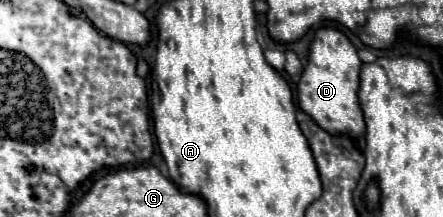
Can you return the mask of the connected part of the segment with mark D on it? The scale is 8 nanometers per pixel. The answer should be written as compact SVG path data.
M320 27L310 43L308 65L298 81L298 105L328 133L348 133L352 137L364 135L364 117L358 101L362 61L350 39L332 27Z

